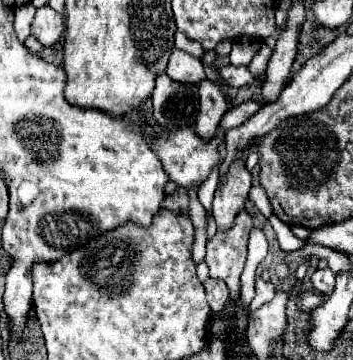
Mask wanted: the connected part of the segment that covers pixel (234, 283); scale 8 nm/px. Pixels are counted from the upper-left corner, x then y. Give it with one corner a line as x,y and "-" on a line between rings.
241,211
235,219
233,229
219,233
207,241
205,261
209,265
209,275
227,283
231,299
239,295
239,277
247,261
247,239
253,229
253,219
247,211

